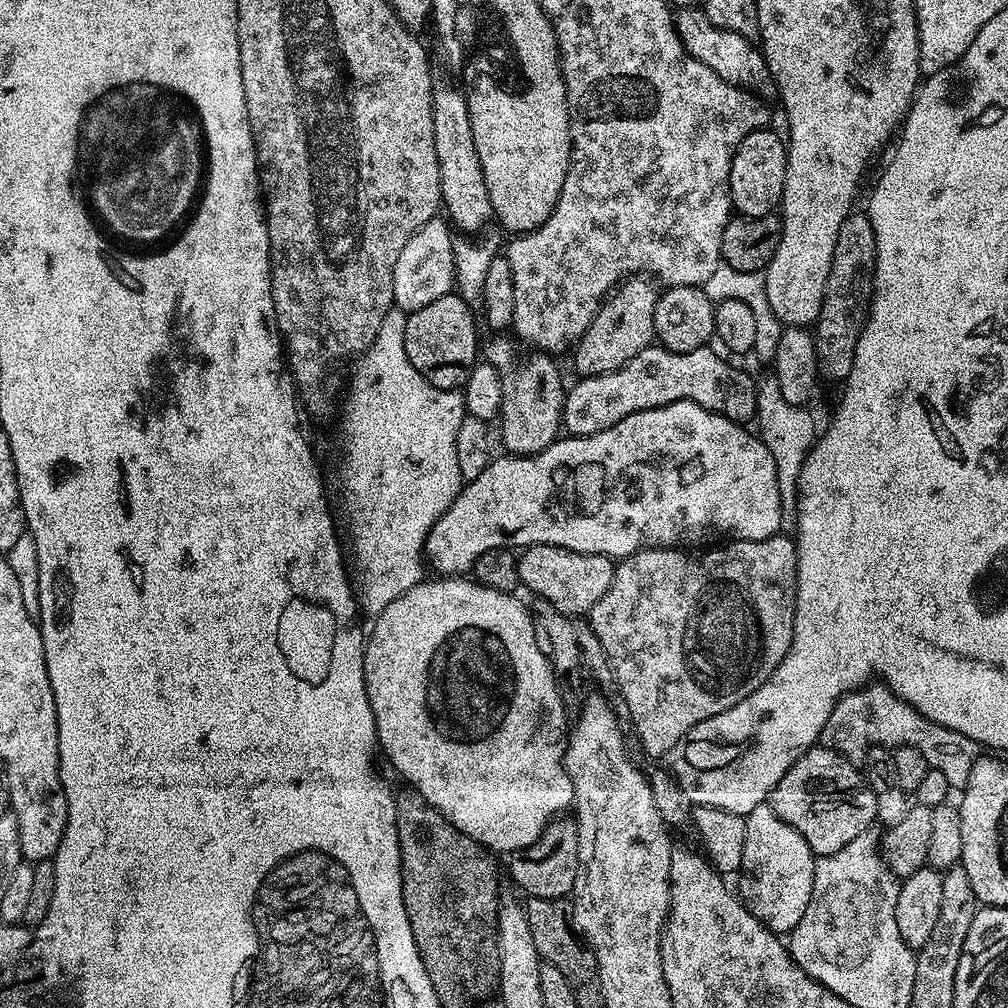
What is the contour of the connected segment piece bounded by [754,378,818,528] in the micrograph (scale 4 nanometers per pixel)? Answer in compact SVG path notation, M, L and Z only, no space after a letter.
M768 378L759 383L756 395L756 415L754 424L757 424L757 435L770 452L774 460L775 473L778 474L778 488L782 514L780 522L783 527L790 528L796 522L797 510L797 480L801 474L801 467L808 456L808 451L815 443L818 427L814 424L813 416L809 409L801 405L792 404L783 398L775 379Z

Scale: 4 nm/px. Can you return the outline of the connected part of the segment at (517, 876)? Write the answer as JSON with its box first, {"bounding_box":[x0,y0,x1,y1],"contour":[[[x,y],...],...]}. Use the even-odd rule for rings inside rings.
{"bounding_box":[507,819,578,899],"contour":[[[557,819],[528,848],[520,848],[507,857],[508,872],[515,887],[528,898],[565,899],[571,893],[578,874],[578,834],[575,819]]]}

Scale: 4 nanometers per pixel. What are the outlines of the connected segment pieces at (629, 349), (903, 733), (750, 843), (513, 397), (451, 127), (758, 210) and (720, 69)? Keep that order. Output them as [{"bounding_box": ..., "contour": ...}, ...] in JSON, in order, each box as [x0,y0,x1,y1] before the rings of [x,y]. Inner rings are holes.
[{"bounding_box":[575,278,657,377],"contour":[[[629,278],[616,285],[575,345],[576,368],[581,377],[618,370],[630,362],[634,354],[650,347],[654,340],[654,306],[657,295],[657,285],[648,278]]]},{"bounding_box":[820,682,982,790],"contour":[[[872,682],[848,692],[834,706],[820,735],[821,747],[832,749],[855,764],[863,763],[872,747],[895,750],[899,747],[915,747],[926,760],[929,768],[936,769],[946,777],[951,789],[962,790],[969,780],[970,771],[982,754],[981,745],[964,734],[949,727],[930,722],[898,697],[887,685]]]},{"bounding_box":[738,803,818,934],"contour":[[[771,803],[754,806],[744,821],[746,842],[742,845],[738,895],[750,914],[754,914],[765,928],[777,934],[791,934],[794,926],[802,922],[806,906],[810,906],[818,857],[794,826],[782,822],[778,814],[774,814]]]},{"bounding_box":[482,334,566,456],"contour":[[[492,334],[489,335],[489,340],[485,342],[483,341],[482,344],[482,360],[483,363],[486,364],[493,364],[495,368],[500,371],[500,381],[502,382],[502,390],[504,393],[502,394],[502,406],[500,407],[500,414],[498,417],[498,425],[500,424],[500,440],[504,443],[503,451],[505,453],[514,455],[514,456],[537,456],[539,452],[542,450],[546,450],[546,446],[550,446],[551,444],[556,441],[556,439],[561,435],[562,432],[562,425],[564,423],[564,394],[566,391],[566,383],[564,384],[564,380],[560,377],[560,368],[558,365],[555,364],[553,357],[548,355],[545,352],[538,352],[535,350],[529,351],[527,354],[529,356],[519,356],[516,353],[517,345],[513,343],[511,339],[510,341],[507,340],[507,335],[504,334]]]},{"bounding_box":[432,79,493,233],"contour":[[[437,79],[432,86],[432,117],[434,154],[438,154],[440,202],[446,212],[448,208],[447,219],[457,233],[483,233],[493,215],[490,194],[486,194],[486,178],[482,178],[482,162],[478,158],[478,150],[474,150],[474,130],[470,126],[467,95],[459,92],[454,85]]]},{"bounding_box":[730,127,788,216],"contour":[[[771,127],[754,130],[736,148],[730,166],[730,194],[732,207],[739,215],[766,216],[777,211],[786,182],[788,149],[781,133],[779,136],[772,131]]]},{"bounding_box":[674,6,773,98],"contour":[[[696,6],[676,8],[674,23],[685,52],[698,62],[702,62],[702,66],[710,66],[710,70],[714,70],[718,78],[722,78],[730,86],[745,89],[761,98],[773,95],[772,75],[768,63],[764,60],[764,53],[759,47],[752,48],[753,41],[749,37],[725,28],[714,27],[706,18],[704,11]]]}]

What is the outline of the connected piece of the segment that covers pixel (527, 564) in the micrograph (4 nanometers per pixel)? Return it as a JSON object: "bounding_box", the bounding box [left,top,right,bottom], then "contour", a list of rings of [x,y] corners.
{"bounding_box":[516,544,616,618],"contour":[[[534,544],[519,553],[516,569],[520,575],[519,583],[525,584],[533,592],[533,597],[552,604],[554,610],[558,610],[564,616],[580,618],[596,605],[602,594],[606,594],[614,578],[616,564],[611,556]]]}

